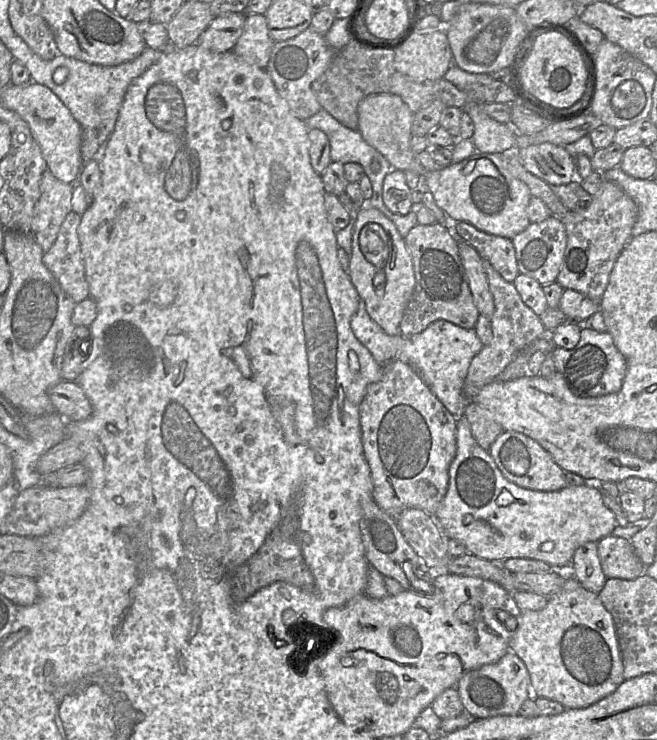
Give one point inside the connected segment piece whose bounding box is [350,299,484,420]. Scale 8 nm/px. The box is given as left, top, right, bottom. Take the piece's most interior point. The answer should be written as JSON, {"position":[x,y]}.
{"position":[441,354]}

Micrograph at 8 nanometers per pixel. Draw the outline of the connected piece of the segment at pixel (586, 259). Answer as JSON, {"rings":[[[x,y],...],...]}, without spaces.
{"rings":[[[604,179],[586,210],[569,211],[560,219],[566,230],[566,249],[556,282],[563,289],[578,291],[600,302],[615,261],[632,238],[631,232],[637,217],[635,202],[619,185]]]}

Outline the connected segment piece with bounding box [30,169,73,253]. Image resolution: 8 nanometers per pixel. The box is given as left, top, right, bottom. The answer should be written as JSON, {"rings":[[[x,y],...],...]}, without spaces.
{"rings":[[[47,169],[40,182],[40,192],[34,207],[30,234],[46,253],[54,244],[67,214],[72,211],[73,185],[58,180]]]}

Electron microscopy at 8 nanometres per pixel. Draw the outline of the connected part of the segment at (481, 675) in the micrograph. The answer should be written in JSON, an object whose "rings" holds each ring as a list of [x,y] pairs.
{"rings":[[[511,650],[501,659],[466,672],[455,685],[465,714],[483,719],[500,715],[518,715],[526,699],[530,699],[531,680],[523,661]]]}

